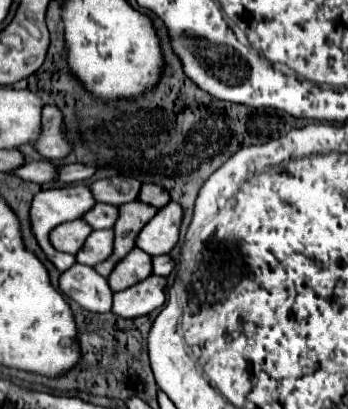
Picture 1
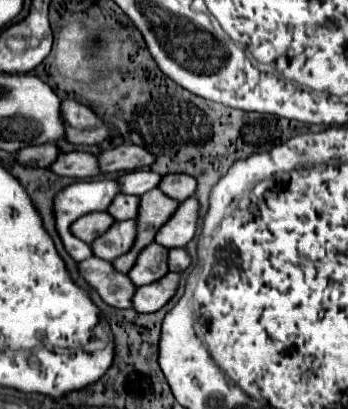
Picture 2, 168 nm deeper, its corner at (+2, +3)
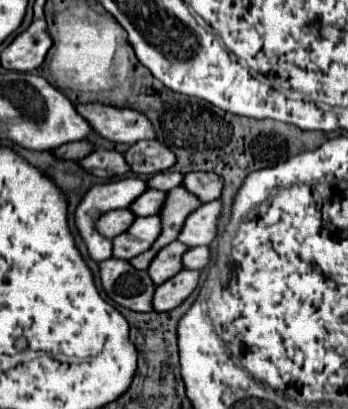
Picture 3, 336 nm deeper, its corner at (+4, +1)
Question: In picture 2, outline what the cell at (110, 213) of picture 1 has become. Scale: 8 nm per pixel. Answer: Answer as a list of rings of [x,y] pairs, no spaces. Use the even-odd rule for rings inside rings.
[[[120,194],[120,196],[116,196],[116,200],[108,208],[108,212],[112,212],[112,216],[116,216],[116,220],[130,220],[130,218],[136,218],[138,204],[140,204],[138,196]]]

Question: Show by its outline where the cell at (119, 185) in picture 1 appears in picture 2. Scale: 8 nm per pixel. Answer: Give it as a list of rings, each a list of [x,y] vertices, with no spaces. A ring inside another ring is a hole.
[[[134,170],[124,174],[122,178],[118,178],[118,182],[122,184],[122,192],[124,194],[134,194],[134,196],[142,196],[144,192],[150,192],[152,188],[156,188],[160,184],[160,176],[152,170]]]

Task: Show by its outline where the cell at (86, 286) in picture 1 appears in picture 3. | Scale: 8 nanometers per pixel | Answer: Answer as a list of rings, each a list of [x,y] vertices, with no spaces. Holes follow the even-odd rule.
[[[108,258],[98,266],[102,288],[116,304],[134,312],[152,310],[150,298],[156,286],[152,284],[146,270],[134,270],[130,262],[116,258]]]

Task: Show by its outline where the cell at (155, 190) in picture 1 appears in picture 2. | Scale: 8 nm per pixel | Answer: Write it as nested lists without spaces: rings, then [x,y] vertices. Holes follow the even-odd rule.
[[[168,174],[162,178],[160,186],[158,186],[166,196],[184,202],[186,198],[194,196],[196,192],[196,180],[192,180],[192,176],[184,176],[184,174]]]

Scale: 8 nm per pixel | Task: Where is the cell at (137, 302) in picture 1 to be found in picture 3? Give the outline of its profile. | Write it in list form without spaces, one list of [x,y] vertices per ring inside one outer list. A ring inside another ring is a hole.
[[[180,270],[174,278],[166,280],[154,290],[152,308],[156,312],[168,312],[176,308],[182,300],[186,300],[198,282],[198,270]]]

